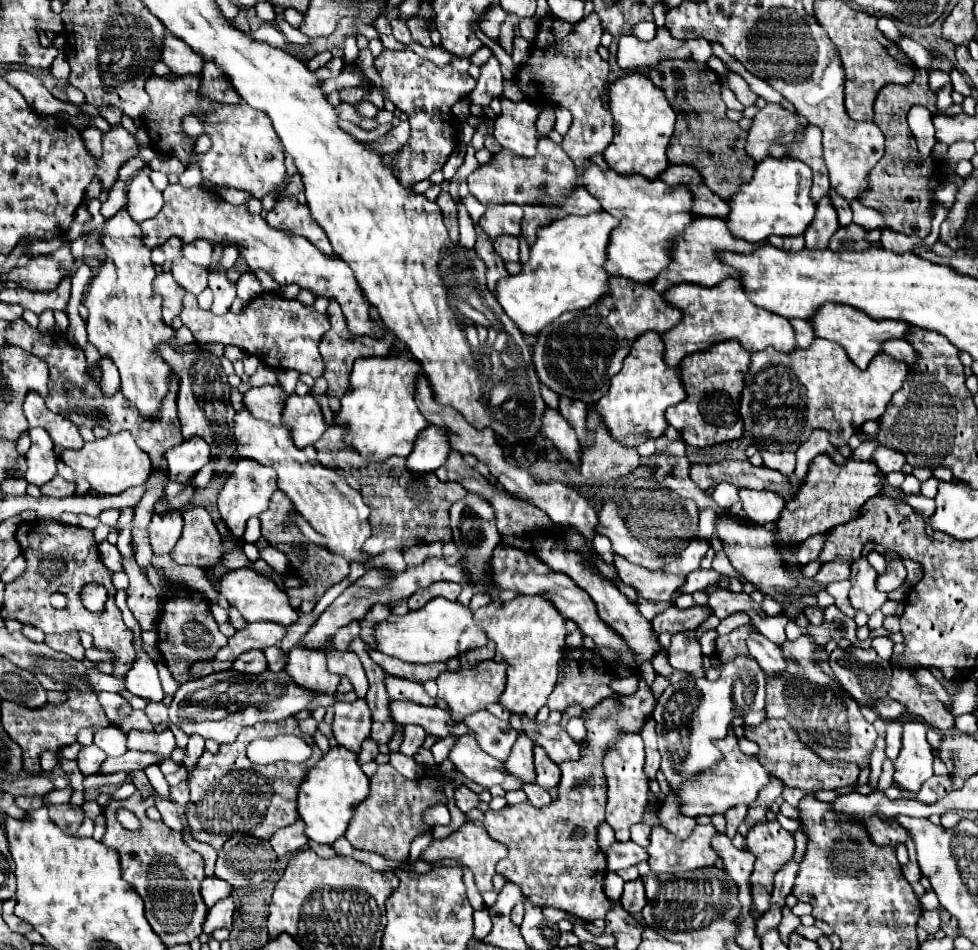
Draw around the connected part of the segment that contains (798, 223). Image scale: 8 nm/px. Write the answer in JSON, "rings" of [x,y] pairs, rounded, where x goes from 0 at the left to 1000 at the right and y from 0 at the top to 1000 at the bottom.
{"rings":[[[783,165],[773,174],[767,193],[759,195],[753,205],[746,207],[744,239],[751,249],[767,256],[781,254],[785,247],[820,247],[834,226],[834,214],[828,207],[830,178],[818,167],[810,165]]]}

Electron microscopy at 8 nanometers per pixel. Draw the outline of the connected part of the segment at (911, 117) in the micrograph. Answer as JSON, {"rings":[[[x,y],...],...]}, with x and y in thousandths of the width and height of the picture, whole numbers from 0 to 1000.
{"rings":[[[935,111],[927,120],[927,128],[939,151],[941,165],[951,165],[953,155],[957,151],[954,122],[954,119],[941,111]]]}

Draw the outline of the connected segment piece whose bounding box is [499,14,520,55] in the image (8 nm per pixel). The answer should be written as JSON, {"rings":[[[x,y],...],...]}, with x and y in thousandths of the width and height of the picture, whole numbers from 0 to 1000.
{"rings":[[[519,15],[511,29],[511,47],[521,58],[524,56],[524,43],[527,39],[526,29],[532,24],[527,15]]]}

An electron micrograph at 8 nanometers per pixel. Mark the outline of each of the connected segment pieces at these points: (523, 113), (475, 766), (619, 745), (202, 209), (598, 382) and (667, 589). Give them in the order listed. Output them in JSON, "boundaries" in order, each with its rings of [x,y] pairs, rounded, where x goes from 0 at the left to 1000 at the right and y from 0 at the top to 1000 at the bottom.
{"boundaries":[[[[511,102],[513,119],[505,127],[505,144],[515,155],[528,163],[544,165],[548,161],[548,111],[540,106],[519,106]]],[[[483,774],[468,776],[458,799],[470,814],[474,814],[474,818],[493,828],[511,826],[515,833],[521,833],[534,831],[538,826],[532,818],[524,818],[515,809],[513,801],[507,801],[507,797],[499,797],[499,793],[495,793],[491,784],[487,784],[487,778]]],[[[636,774],[624,782],[618,799],[618,814],[622,820],[620,866],[628,873],[630,885],[644,885],[644,868],[654,866],[665,849],[665,828],[656,807],[658,807],[658,782],[654,774]]],[[[180,193],[168,199],[166,222],[157,231],[145,233],[143,241],[147,245],[147,258],[151,258],[151,262],[164,260],[174,249],[184,249],[188,256],[211,252],[219,258],[243,258],[249,268],[254,268],[256,264],[254,279],[258,285],[270,283],[286,300],[305,298],[307,302],[317,304],[323,314],[330,312],[335,316],[343,315],[350,321],[358,351],[378,353],[384,357],[391,353],[389,346],[384,346],[384,342],[376,336],[376,317],[368,308],[368,302],[364,300],[362,287],[357,279],[352,279],[352,275],[348,275],[346,271],[333,271],[313,249],[303,249],[299,245],[290,245],[286,241],[276,239],[266,226],[254,224],[252,216],[239,218],[207,197],[186,197],[184,193]]],[[[624,292],[624,307],[609,321],[605,321],[605,325],[579,329],[577,334],[569,336],[564,342],[552,348],[550,353],[552,359],[546,367],[548,393],[554,399],[554,403],[558,403],[564,412],[597,422],[599,426],[607,426],[622,412],[626,395],[632,393],[640,372],[646,367],[646,361],[656,351],[661,348],[681,351],[687,344],[691,344],[695,338],[697,338],[697,327],[687,323],[683,317],[679,317],[679,311],[671,308],[667,304],[667,298],[652,298],[652,296],[642,296],[638,292]]],[[[628,584],[628,595],[638,614],[652,620],[658,631],[667,633],[685,633],[687,624],[699,614],[699,607],[687,603],[667,603],[654,595],[646,595],[638,591],[634,584]]]]}

